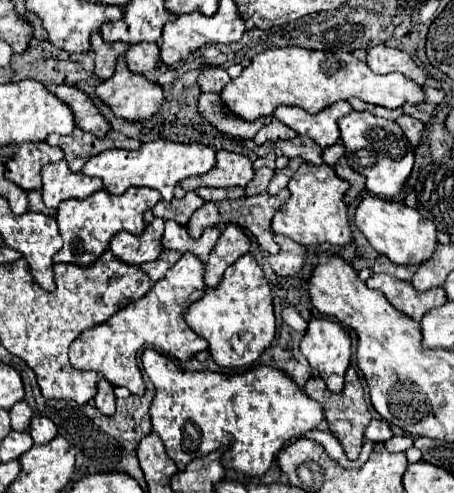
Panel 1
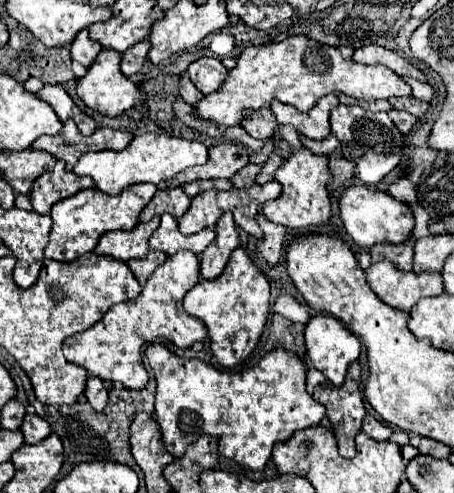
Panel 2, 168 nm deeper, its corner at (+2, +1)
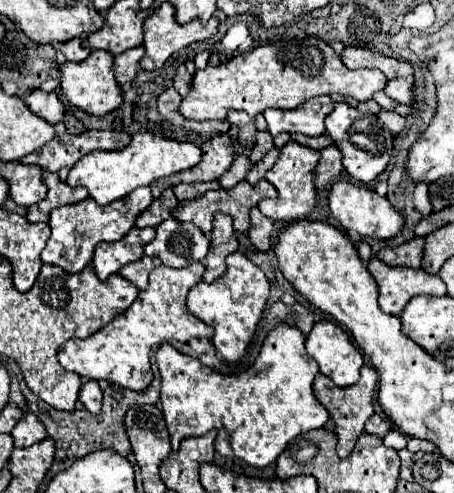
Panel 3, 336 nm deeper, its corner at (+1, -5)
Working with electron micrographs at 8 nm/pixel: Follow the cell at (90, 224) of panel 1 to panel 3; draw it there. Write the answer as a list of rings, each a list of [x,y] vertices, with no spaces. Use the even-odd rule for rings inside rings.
[[[140,187],[132,191],[132,195],[126,195],[124,199],[112,201],[110,205],[102,207],[94,199],[84,199],[80,203],[68,205],[68,207],[58,207],[50,211],[50,221],[48,225],[52,227],[52,235],[42,251],[42,263],[58,265],[68,273],[80,273],[84,267],[90,265],[94,247],[100,241],[118,241],[122,239],[132,227],[136,217],[148,209],[152,203],[152,193],[150,187]]]

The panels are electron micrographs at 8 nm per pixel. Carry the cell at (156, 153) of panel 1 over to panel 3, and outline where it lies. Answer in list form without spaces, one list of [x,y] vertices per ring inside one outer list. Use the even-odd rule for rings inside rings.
[[[134,133],[130,145],[120,151],[92,151],[84,155],[68,173],[66,183],[70,187],[86,187],[98,205],[108,205],[116,199],[124,199],[136,187],[150,185],[164,175],[172,175],[198,165],[200,157],[202,151],[194,143],[180,143],[174,139],[156,137],[152,133]]]

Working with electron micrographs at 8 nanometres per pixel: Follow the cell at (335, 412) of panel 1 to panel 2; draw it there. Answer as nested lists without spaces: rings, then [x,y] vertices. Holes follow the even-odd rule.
[[[353,363],[349,369],[347,369],[347,379],[341,387],[335,387],[331,385],[331,381],[325,379],[325,375],[321,371],[317,371],[315,367],[311,367],[307,371],[307,391],[309,395],[319,401],[321,405],[325,405],[327,409],[327,417],[331,421],[331,429],[337,437],[337,445],[339,445],[339,453],[345,457],[345,459],[351,459],[355,457],[355,435],[361,431],[361,423],[363,423],[363,417],[367,415],[365,411],[365,405],[363,405],[363,399],[361,399],[361,391],[359,391],[359,375],[361,375],[361,367],[359,363]]]

